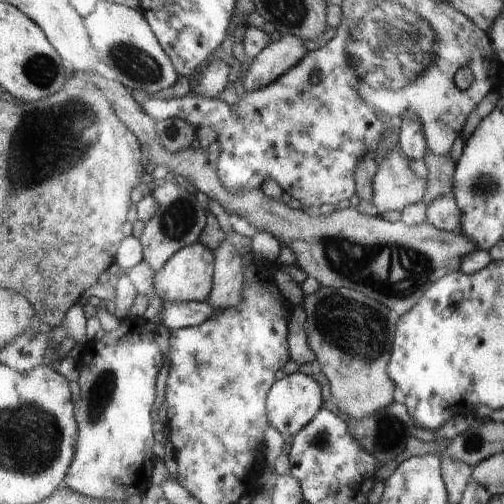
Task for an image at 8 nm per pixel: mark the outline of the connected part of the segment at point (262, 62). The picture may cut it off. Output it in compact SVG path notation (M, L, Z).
M278 35L246 65L243 73L245 90L269 85L298 65L308 52L303 43L297 43L292 36Z

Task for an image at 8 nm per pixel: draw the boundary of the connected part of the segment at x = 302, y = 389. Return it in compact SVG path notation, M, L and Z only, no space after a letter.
M297 371L290 375L280 376L278 382L272 386L268 400L268 415L270 424L285 438L296 436L317 416L322 408L322 394L320 384L312 376Z

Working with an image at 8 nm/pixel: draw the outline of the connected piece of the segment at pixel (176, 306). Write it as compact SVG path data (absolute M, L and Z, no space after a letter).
M165 301L161 310L162 325L170 331L197 327L209 321L217 310L208 301Z

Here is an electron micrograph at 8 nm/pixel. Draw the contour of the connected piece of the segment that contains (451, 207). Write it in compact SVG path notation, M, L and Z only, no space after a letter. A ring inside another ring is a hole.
M452 194L429 202L427 222L437 229L461 233L461 210Z

